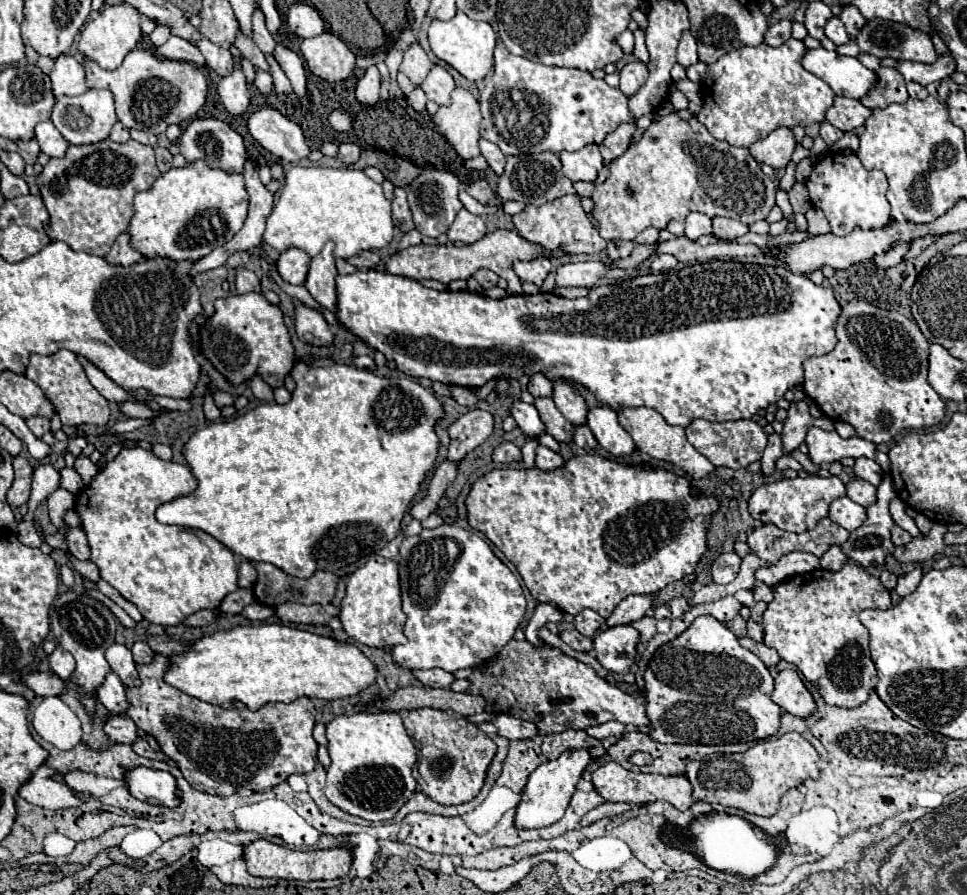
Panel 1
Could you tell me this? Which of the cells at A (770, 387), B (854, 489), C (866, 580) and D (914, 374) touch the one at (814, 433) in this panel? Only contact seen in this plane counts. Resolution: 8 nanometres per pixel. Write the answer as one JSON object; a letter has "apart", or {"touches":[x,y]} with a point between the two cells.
{"A":"apart","B":"apart","C":"apart","D":{"touches":[866,439]}}

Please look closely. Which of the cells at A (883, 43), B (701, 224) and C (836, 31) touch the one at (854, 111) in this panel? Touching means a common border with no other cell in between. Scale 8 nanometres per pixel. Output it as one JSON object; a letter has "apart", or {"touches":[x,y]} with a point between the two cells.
{"A":"apart","B":"apart","C":"apart"}

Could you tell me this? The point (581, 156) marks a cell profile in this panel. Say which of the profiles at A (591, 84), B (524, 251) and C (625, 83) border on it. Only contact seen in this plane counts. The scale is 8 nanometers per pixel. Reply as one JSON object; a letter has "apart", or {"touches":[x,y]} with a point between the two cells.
{"A":{"touches":[579,148]},"B":"apart","C":"apart"}

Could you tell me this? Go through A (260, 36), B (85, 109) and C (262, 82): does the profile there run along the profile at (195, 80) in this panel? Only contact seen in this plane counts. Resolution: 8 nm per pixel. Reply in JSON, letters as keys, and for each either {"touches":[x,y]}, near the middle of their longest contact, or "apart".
{"A":"apart","B":{"touches":[113,98]},"C":"apart"}

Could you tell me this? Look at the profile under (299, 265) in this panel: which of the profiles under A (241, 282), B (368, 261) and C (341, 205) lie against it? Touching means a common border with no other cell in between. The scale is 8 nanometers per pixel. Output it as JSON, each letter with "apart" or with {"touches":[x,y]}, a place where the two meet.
{"A":"apart","B":"apart","C":{"touches":[296,248]}}

